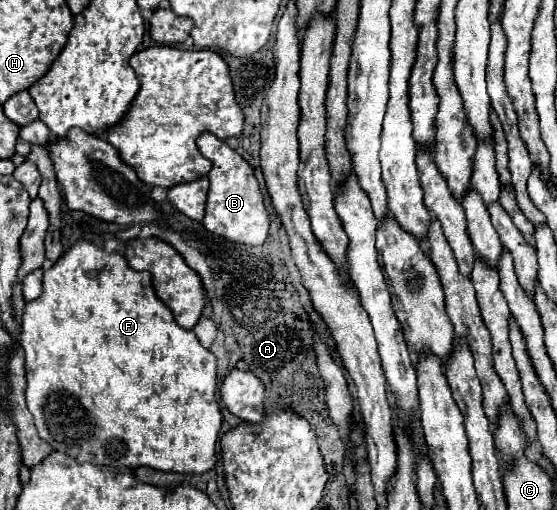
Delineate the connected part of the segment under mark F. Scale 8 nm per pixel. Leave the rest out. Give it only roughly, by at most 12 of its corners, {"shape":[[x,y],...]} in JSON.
{"shape":[[78,241],[26,303],[38,435],[204,475],[216,357]]}

